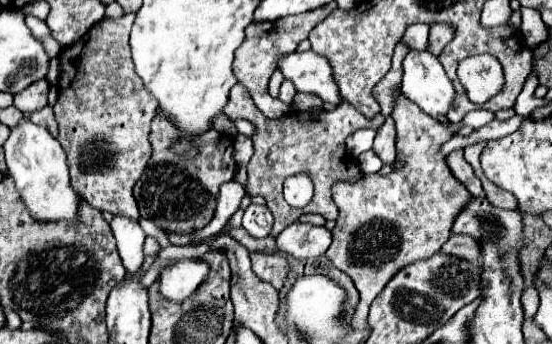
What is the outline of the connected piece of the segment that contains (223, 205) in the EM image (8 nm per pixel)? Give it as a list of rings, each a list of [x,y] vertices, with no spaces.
[[[223,183],[219,187],[219,199],[217,199],[217,211],[215,211],[215,217],[211,219],[211,223],[199,231],[199,237],[203,235],[215,235],[219,233],[227,221],[231,219],[231,215],[239,209],[241,205],[241,199],[245,197],[245,189],[241,189],[239,185],[235,183]]]

